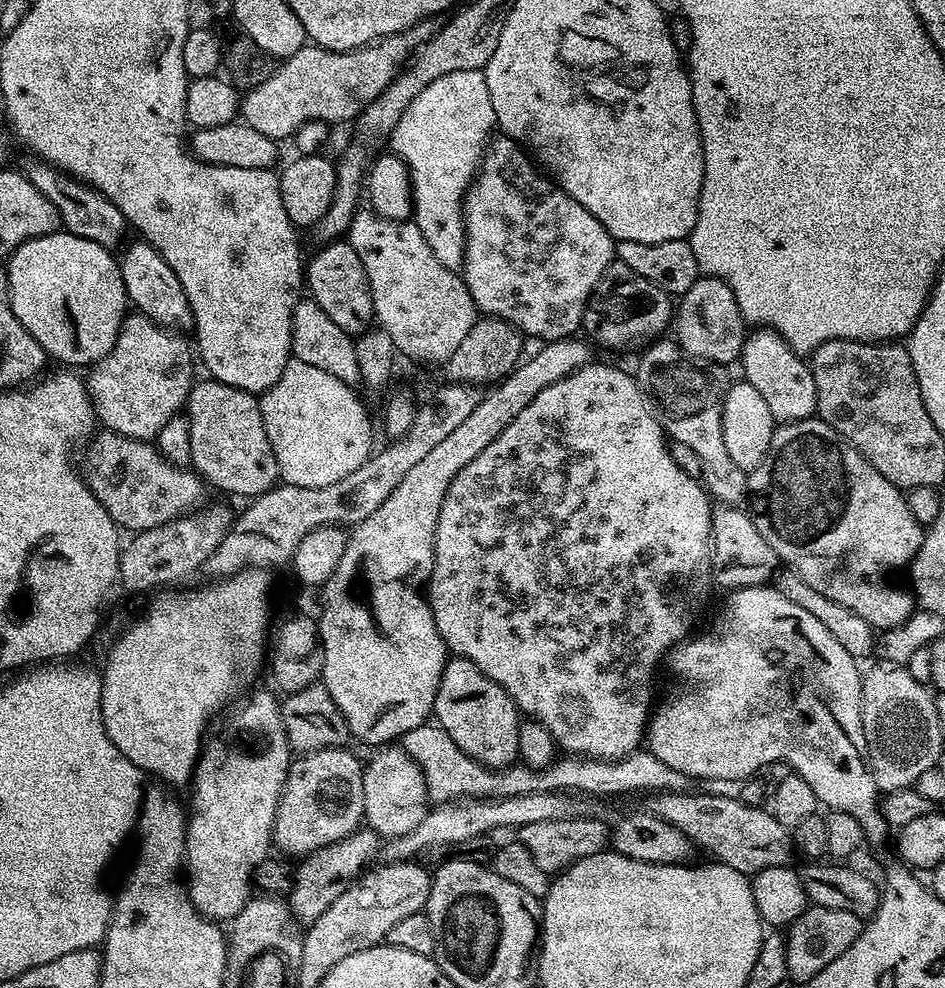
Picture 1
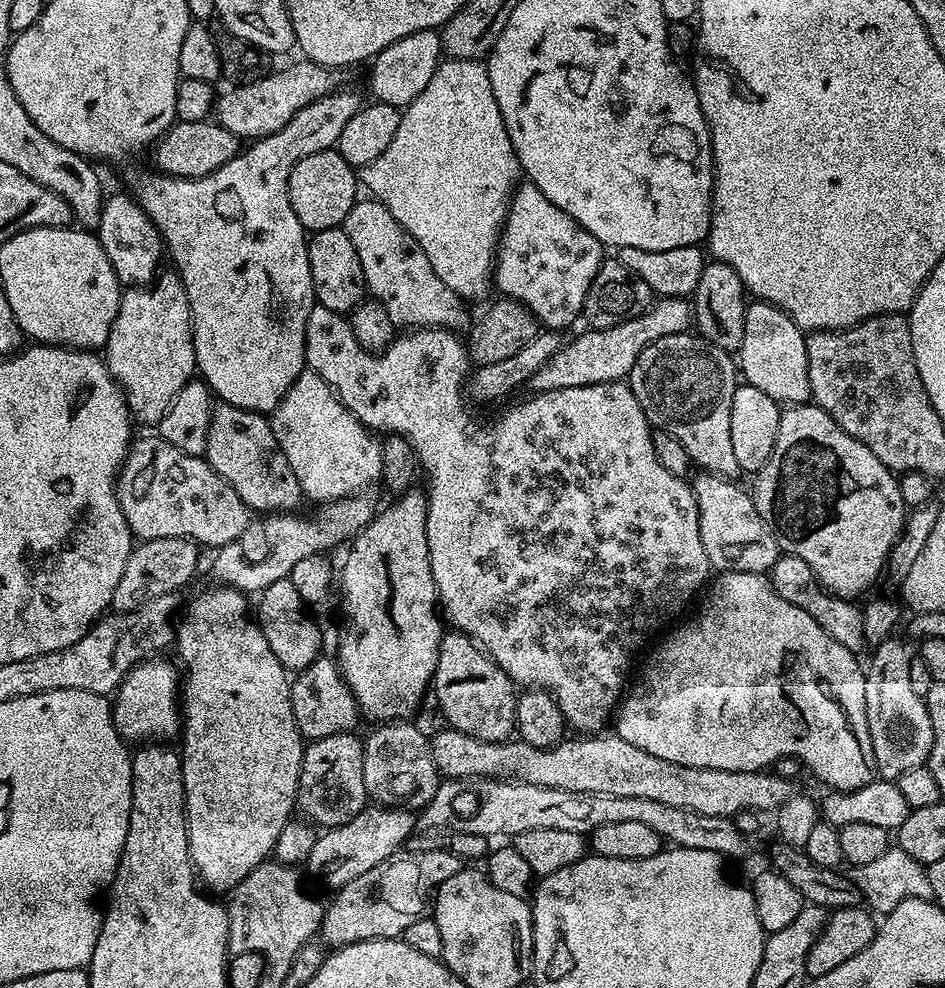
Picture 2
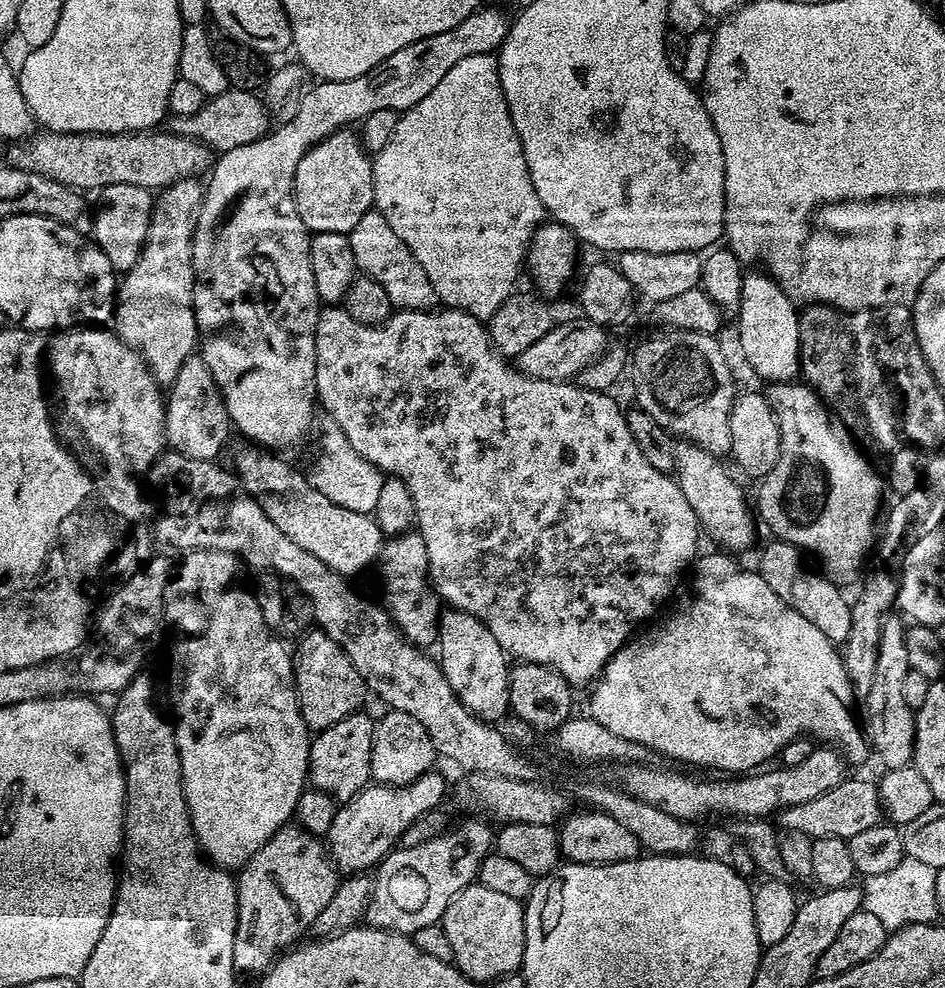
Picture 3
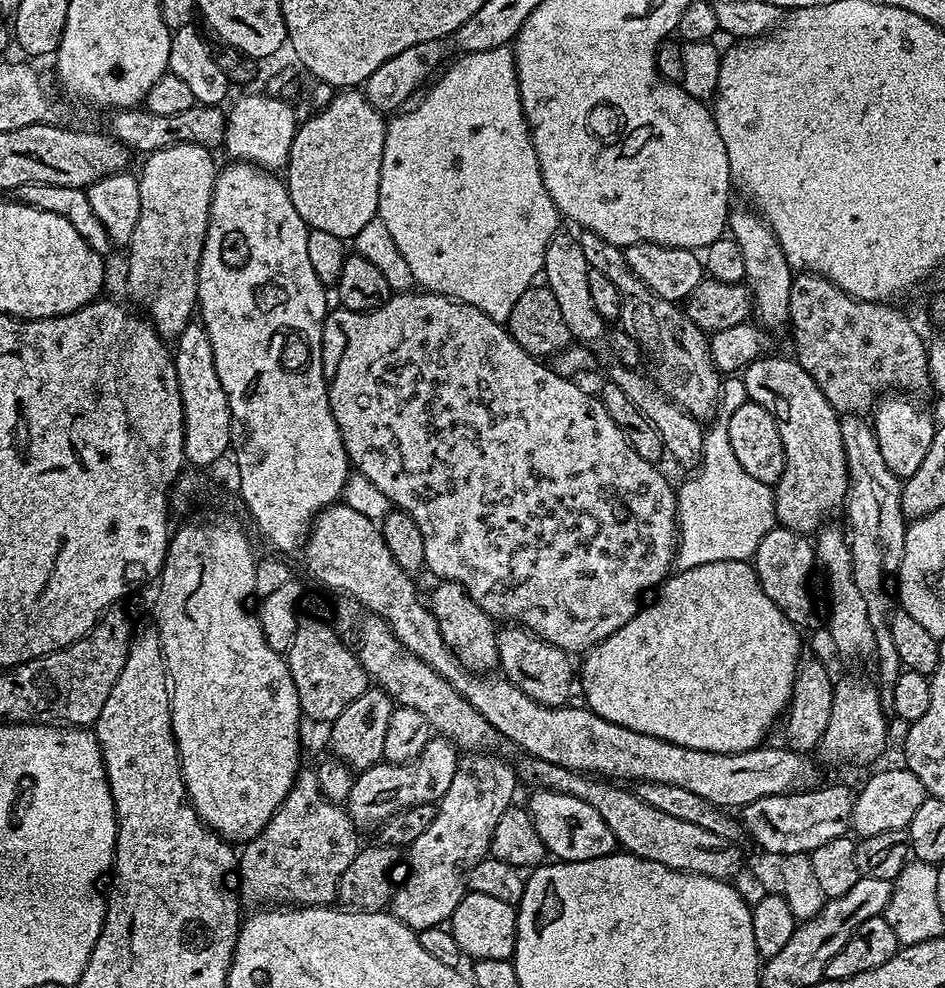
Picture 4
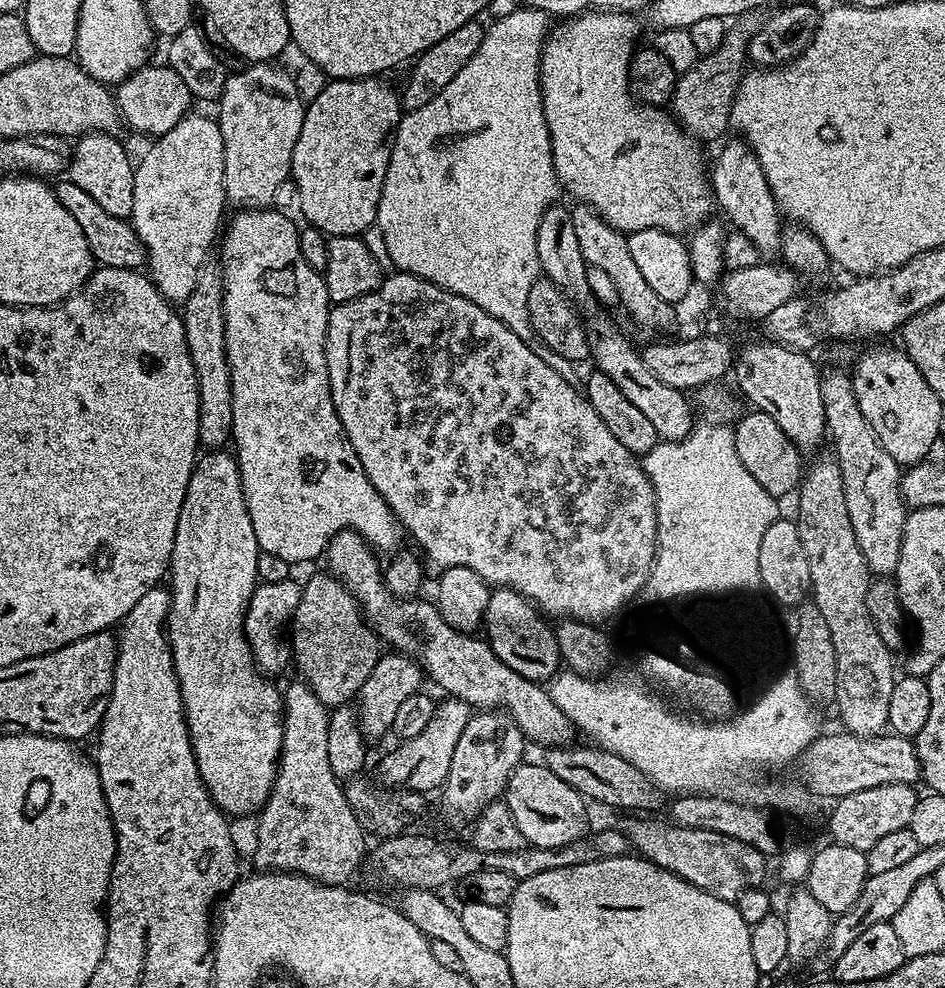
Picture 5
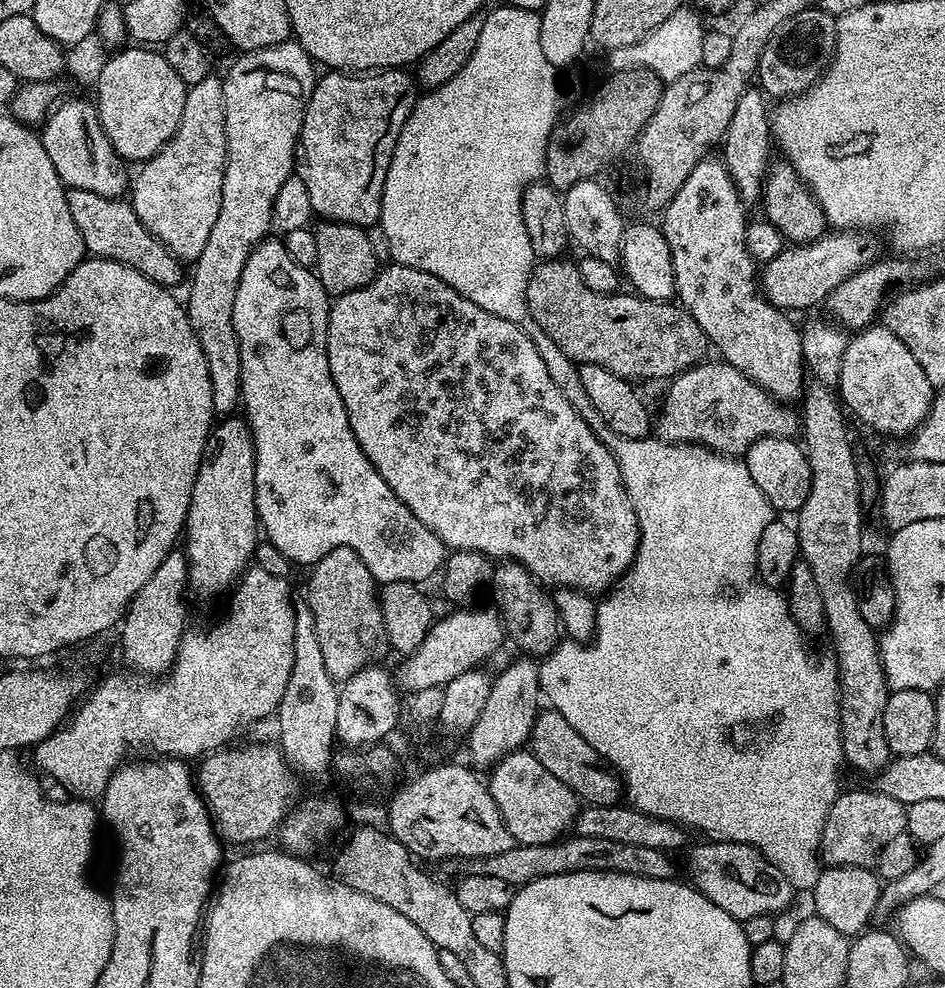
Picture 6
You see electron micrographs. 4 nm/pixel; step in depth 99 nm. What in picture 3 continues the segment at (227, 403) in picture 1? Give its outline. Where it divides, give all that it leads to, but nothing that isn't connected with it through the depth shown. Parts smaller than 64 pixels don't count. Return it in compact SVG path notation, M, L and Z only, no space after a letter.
M244 442L236 452L234 471L240 477L243 488L255 496L262 510L266 510L266 518L270 518L270 522L274 522L286 538L302 546L302 550L310 550L314 558L326 562L326 566L330 566L330 570L339 576L353 578L359 572L366 571L372 563L373 567L386 543L386 537L375 519L366 513L355 513L335 505L314 488L304 472L300 473L280 456L283 455L251 442Z

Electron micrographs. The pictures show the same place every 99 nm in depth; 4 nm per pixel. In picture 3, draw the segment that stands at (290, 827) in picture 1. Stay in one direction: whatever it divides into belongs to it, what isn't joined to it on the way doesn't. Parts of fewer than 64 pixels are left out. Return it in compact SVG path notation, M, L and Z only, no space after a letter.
M361 710L342 718L342 722L334 722L334 726L317 731L312 740L308 759L308 779L311 787L315 791L330 794L337 802L352 800L370 783L374 720L366 713L367 711Z

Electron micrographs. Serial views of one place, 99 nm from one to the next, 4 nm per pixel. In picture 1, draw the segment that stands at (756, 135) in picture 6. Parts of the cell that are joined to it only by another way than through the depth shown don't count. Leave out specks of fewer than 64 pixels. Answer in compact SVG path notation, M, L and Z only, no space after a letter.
M765 327L749 331L738 364L739 367L744 367L743 379L750 386L754 386L754 390L758 390L758 394L762 394L766 406L770 406L770 414L780 424L793 424L795 420L810 420L816 416L816 387L809 361L801 353L793 352L792 347L777 332Z

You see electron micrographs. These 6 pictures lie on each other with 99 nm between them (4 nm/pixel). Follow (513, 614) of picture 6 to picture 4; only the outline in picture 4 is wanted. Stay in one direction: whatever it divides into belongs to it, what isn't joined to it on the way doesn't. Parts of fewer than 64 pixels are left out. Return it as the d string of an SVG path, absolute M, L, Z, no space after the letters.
M519 626L501 627L496 633L496 645L500 651L498 668L504 679L519 686L542 706L563 708L569 703L572 688L574 692L574 660L569 653Z

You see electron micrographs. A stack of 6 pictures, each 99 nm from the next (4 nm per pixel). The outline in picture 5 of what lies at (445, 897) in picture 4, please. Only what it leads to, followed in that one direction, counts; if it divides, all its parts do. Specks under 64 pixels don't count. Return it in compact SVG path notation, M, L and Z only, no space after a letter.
M480 710L466 722L454 758L450 758L450 774L446 778L440 808L448 820L475 821L487 804L501 799L510 774L525 759L526 741L516 719L503 710Z

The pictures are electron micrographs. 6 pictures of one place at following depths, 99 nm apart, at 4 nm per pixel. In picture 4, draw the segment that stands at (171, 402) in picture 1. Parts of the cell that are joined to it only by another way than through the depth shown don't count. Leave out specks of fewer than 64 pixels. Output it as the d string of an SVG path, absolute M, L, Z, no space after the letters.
M179 144L178 146L170 146L169 148L159 148L156 152L147 153L144 169L138 172L140 181L140 193L142 194L142 210L138 218L138 226L134 230L134 238L132 239L128 252L128 288L132 291L132 296L141 304L139 307L146 313L147 319L152 321L157 332L165 338L175 338L182 334L182 330L187 324L193 323L194 313L197 311L196 295L198 294L198 270L200 269L200 259L202 258L202 246L206 242L206 234L208 233L208 223L210 222L210 206L212 205L212 195L214 194L214 186L216 185L216 174L218 171L218 163L211 151L197 144Z

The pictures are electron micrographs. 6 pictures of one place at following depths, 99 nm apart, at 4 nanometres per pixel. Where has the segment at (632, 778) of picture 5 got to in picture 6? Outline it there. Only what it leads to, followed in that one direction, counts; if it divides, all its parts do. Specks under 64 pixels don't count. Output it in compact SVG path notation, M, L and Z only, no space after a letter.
M546 708L537 715L531 728L528 743L529 751L538 762L550 771L563 785L587 805L610 805L615 807L624 796L621 777L607 764L603 757L584 738L562 714L553 708Z

